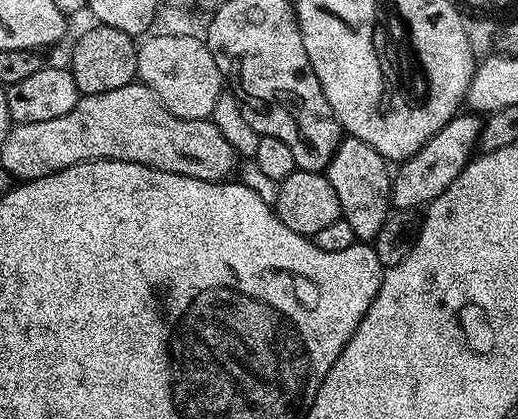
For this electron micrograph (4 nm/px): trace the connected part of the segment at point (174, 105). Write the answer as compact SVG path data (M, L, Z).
M193 36L146 37L138 45L137 75L140 83L149 87L167 110L181 119L209 118L225 86L224 75L204 40Z

